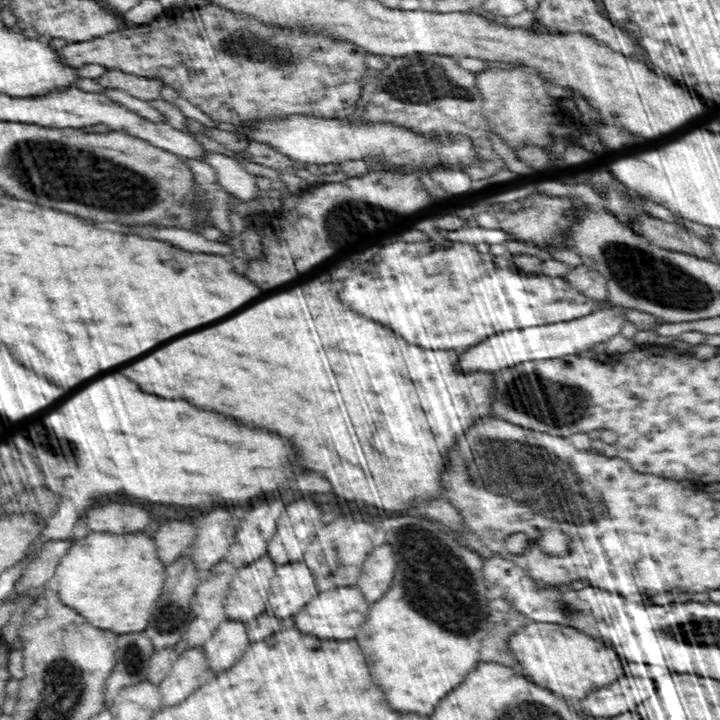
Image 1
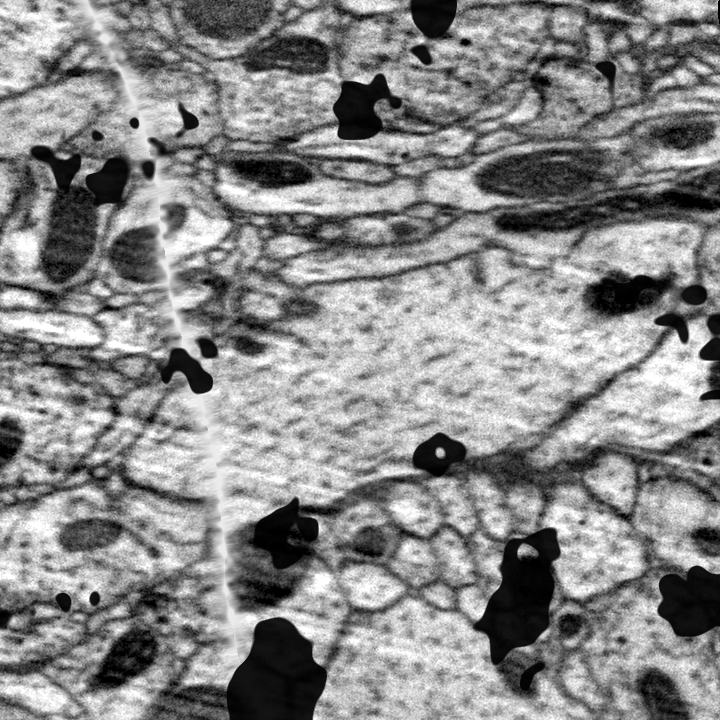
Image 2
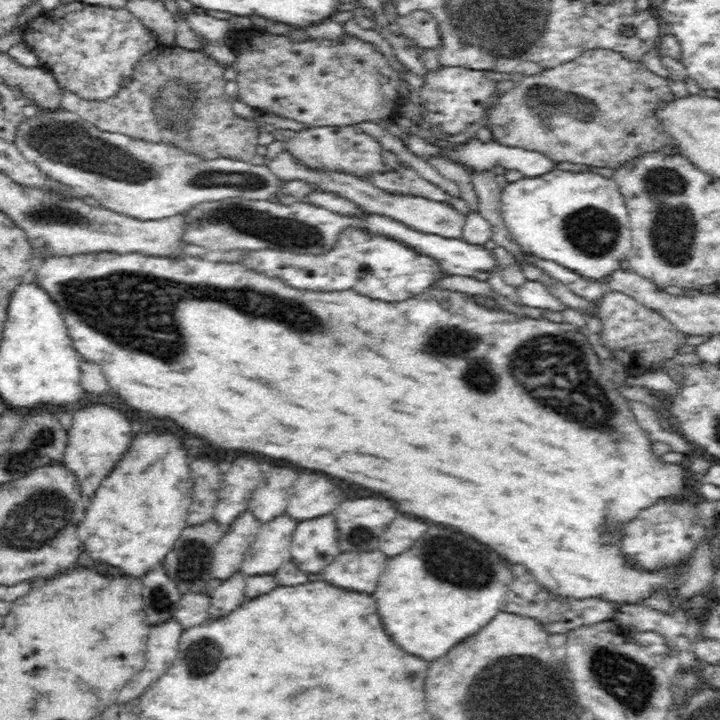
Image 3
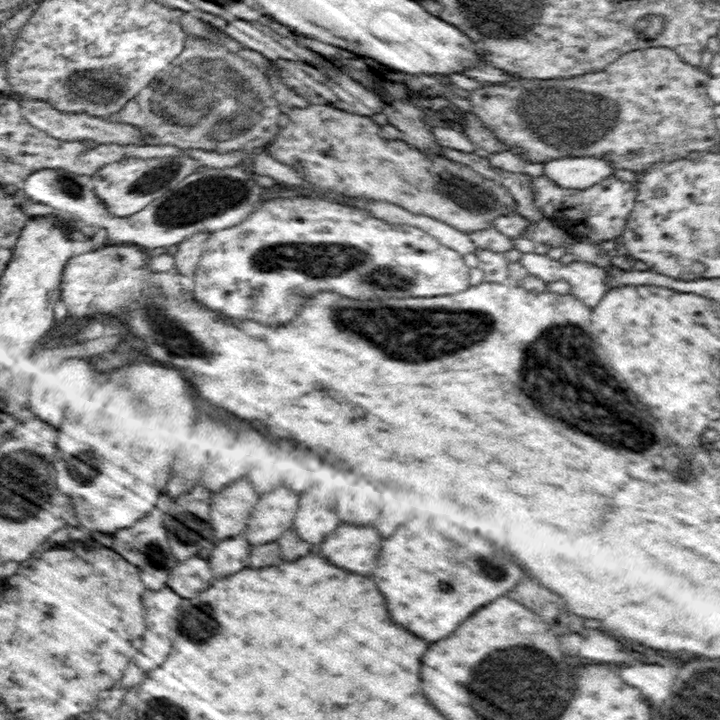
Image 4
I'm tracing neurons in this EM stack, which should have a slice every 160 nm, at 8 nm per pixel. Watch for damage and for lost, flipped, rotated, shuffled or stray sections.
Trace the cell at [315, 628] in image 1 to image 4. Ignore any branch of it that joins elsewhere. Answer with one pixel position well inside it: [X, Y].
[353, 549]

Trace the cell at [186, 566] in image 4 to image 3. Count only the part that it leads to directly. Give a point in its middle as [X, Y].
[191, 611]

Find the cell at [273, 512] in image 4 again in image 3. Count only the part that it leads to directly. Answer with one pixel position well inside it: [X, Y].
[270, 550]

